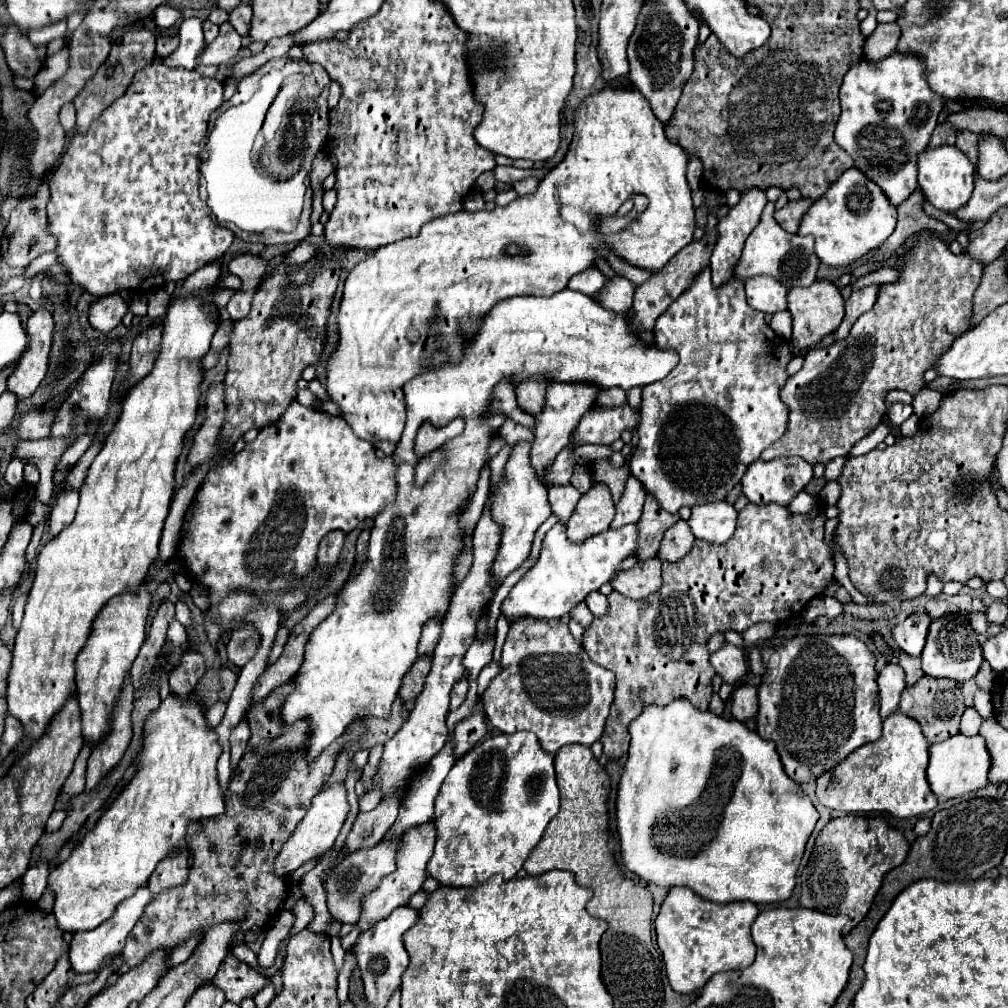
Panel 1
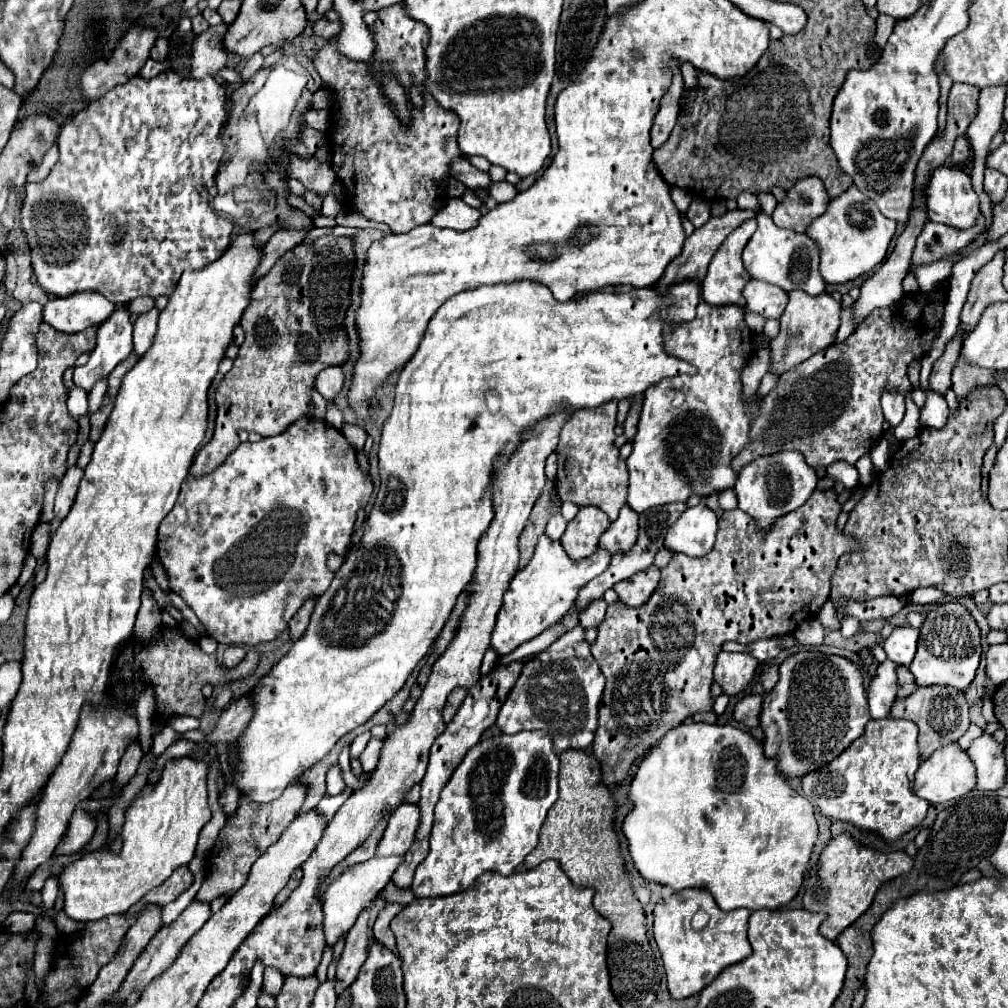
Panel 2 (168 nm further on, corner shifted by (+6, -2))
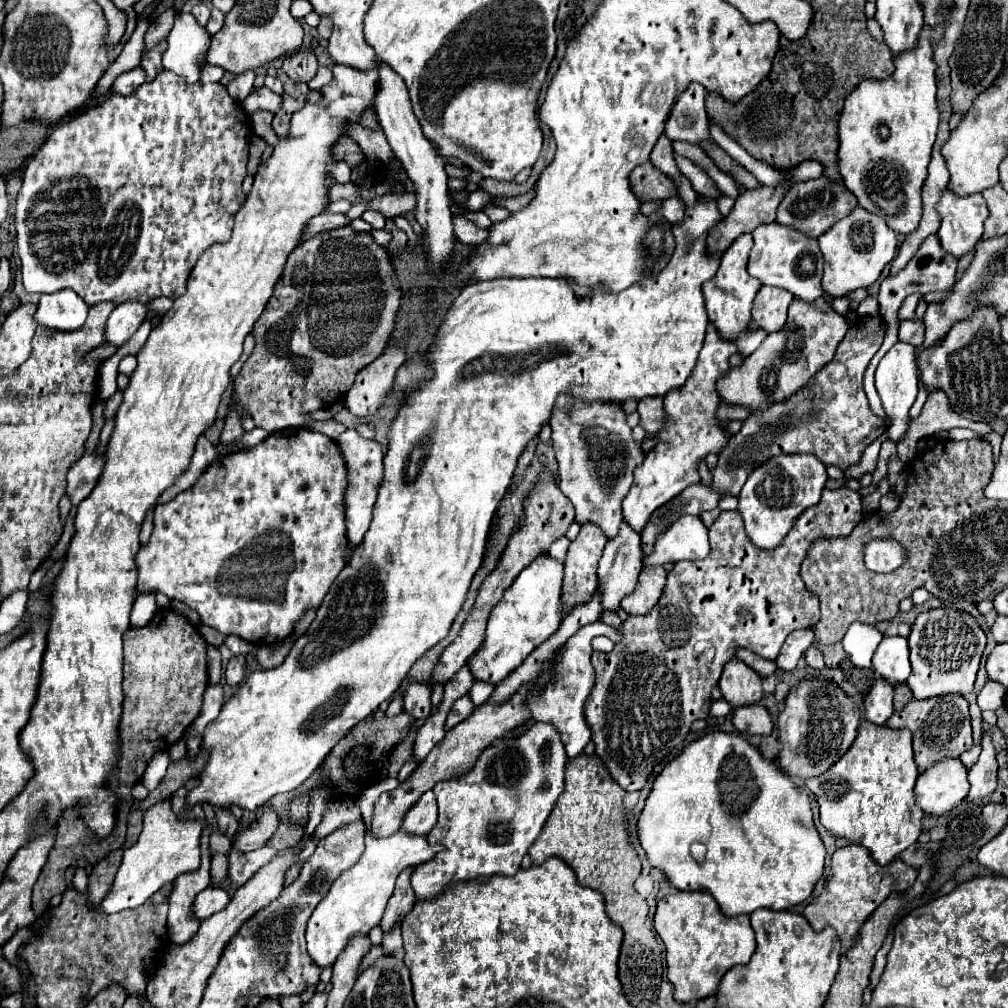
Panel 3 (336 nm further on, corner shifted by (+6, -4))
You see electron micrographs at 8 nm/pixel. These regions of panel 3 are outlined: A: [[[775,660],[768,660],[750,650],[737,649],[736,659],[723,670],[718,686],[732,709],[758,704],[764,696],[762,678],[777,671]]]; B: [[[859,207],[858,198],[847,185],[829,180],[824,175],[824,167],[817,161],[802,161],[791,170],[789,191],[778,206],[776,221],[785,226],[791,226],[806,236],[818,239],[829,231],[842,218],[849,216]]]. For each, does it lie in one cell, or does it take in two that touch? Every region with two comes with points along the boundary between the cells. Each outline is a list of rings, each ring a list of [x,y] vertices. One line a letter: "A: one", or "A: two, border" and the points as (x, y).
A: two, border (736, 659), (740, 659), (762, 677)
B: two, border (823, 175), (807, 179), (791, 183)

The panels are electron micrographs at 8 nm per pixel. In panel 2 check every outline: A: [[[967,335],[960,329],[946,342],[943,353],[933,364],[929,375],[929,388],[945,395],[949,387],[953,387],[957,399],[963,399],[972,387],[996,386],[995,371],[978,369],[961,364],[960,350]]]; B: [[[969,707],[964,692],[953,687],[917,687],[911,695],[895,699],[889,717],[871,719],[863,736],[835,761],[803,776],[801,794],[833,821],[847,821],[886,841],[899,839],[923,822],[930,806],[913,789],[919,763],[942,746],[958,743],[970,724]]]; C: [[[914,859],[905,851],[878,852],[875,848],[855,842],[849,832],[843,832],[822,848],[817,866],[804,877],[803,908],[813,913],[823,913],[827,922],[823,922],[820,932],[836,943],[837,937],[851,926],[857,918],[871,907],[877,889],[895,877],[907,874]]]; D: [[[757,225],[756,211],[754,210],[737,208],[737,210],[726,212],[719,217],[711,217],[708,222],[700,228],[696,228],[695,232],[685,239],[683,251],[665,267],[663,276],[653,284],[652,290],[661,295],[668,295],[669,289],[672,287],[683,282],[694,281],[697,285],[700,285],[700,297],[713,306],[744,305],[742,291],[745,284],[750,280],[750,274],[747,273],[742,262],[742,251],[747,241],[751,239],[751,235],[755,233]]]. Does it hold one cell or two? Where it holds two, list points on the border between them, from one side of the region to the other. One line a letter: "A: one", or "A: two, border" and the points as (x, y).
A: two, border (959, 359), (955, 362), (952, 369), (952, 385)
B: two, border (890, 716), (908, 719), (917, 726), (917, 746), (919, 755), (922, 758)
C: one
D: two, border (755, 217), (752, 216), (745, 219), (718, 246), (710, 259), (706, 274), (700, 284)

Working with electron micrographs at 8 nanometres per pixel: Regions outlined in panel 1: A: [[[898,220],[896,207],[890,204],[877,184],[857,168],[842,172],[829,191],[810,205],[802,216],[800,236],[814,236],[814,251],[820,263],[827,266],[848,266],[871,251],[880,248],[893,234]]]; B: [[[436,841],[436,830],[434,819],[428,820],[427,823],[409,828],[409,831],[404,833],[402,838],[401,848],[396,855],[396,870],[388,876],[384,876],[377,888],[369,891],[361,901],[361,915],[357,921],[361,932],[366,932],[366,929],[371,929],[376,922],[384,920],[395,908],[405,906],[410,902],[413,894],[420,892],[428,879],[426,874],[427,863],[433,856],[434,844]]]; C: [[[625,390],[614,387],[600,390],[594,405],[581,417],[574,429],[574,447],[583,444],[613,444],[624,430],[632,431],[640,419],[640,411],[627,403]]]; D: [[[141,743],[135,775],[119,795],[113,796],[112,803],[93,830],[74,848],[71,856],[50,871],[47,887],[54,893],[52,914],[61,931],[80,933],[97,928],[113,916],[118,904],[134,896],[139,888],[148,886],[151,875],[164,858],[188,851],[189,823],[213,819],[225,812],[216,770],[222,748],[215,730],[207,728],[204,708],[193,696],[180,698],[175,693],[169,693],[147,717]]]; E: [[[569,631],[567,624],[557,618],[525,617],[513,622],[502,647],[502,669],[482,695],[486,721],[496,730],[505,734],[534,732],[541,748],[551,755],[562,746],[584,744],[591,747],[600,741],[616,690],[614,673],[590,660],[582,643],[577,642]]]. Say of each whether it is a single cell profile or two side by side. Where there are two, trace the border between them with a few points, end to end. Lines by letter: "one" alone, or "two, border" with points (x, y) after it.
A: one
B: one
C: two, border (627, 404), (624, 403), (617, 407), (594, 405)
D: one
E: one

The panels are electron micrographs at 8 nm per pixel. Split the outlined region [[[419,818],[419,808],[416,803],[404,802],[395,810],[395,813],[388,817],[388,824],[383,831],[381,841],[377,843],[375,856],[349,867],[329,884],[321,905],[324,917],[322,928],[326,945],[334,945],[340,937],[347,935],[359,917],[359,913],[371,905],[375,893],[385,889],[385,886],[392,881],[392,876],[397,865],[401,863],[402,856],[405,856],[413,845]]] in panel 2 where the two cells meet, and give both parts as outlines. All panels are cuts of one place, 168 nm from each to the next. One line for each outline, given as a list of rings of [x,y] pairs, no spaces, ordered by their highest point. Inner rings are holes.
[[[404,802],[388,817],[381,841],[377,843],[375,858],[402,857],[407,854],[419,824],[419,808],[416,803]]]
[[[372,857],[349,867],[329,884],[321,905],[324,917],[322,928],[326,945],[334,945],[340,937],[347,935],[359,917],[359,913],[371,905],[375,893],[385,889],[385,886],[392,881],[392,876],[401,861],[402,857]]]

